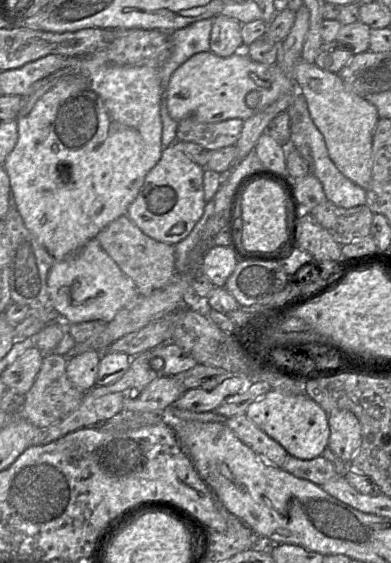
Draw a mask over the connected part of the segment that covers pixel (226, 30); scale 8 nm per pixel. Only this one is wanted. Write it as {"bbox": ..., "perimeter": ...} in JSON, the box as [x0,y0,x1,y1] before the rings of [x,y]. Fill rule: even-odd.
{"bbox":[210,17,244,57],"perimeter":[[[231,17],[215,18],[210,35],[210,51],[220,57],[229,57],[244,48],[242,24]]]}

